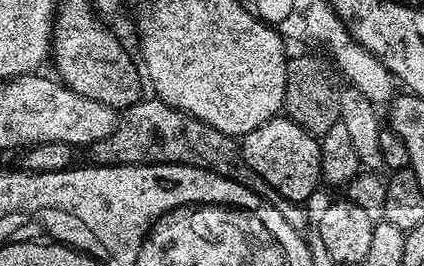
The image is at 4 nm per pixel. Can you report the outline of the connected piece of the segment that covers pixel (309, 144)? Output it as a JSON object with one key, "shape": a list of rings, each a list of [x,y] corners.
{"shape":[[[286,116],[274,117],[243,135],[242,149],[248,167],[292,202],[304,204],[321,185],[321,143]]]}

